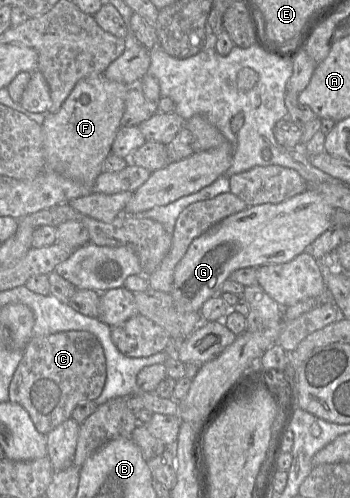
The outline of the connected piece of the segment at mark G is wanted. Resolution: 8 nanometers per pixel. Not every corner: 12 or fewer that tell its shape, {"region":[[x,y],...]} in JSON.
{"region":[[307,189],[195,238],[176,309],[200,311],[238,269],[293,260],[332,227]]}

